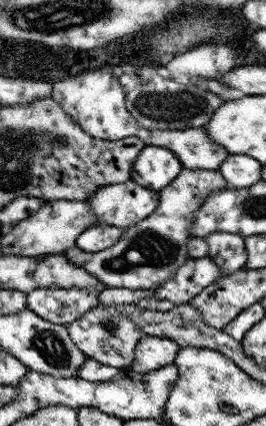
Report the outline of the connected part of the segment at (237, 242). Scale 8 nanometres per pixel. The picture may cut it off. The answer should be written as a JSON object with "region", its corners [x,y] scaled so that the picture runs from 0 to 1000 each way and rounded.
{"region":[[[805,545],[767,559],[786,577],[782,603],[831,629],[835,650],[929,627],[929,585],[910,549]]]}

